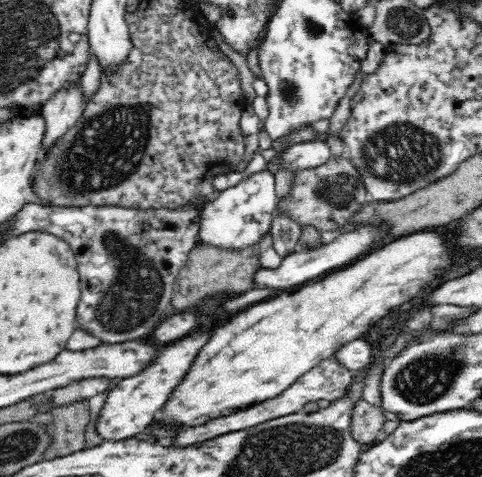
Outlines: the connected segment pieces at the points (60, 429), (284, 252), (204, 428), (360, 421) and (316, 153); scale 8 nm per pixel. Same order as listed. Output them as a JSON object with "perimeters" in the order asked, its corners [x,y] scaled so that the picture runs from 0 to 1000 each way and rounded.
{"perimeters":[[[[162,843],[154,851],[124,851],[108,857],[106,868],[110,920],[91,950],[91,966],[131,960],[176,941],[174,904],[187,881],[183,843]]],[[[579,444],[573,447],[573,457],[564,465],[560,493],[562,526],[581,541],[627,524],[618,507],[622,495],[627,495],[627,478],[595,453],[579,449]]],[[[685,748],[660,761],[651,771],[645,771],[631,788],[624,788],[610,805],[604,805],[589,818],[585,826],[537,843],[531,851],[519,851],[519,855],[510,855],[510,860],[485,862],[473,868],[473,872],[454,872],[432,881],[432,885],[423,889],[386,897],[382,906],[373,906],[373,910],[357,922],[357,933],[382,939],[386,933],[417,929],[419,925],[436,922],[446,914],[456,914],[471,906],[490,906],[490,901],[519,897],[519,893],[544,889],[556,881],[573,881],[575,876],[585,876],[585,872],[622,866],[627,864],[627,853],[639,847],[639,843],[658,843],[658,839],[687,841],[707,832],[720,820],[720,809],[730,799],[728,776],[705,761],[701,748]]],[[[747,839],[730,864],[730,914],[757,937],[780,929],[784,906],[793,906],[801,885],[790,849],[763,847]]],[[[676,296],[627,298],[587,312],[571,329],[554,335],[550,356],[568,371],[585,356],[616,367],[627,356],[643,356],[672,344],[685,329]]]]}

